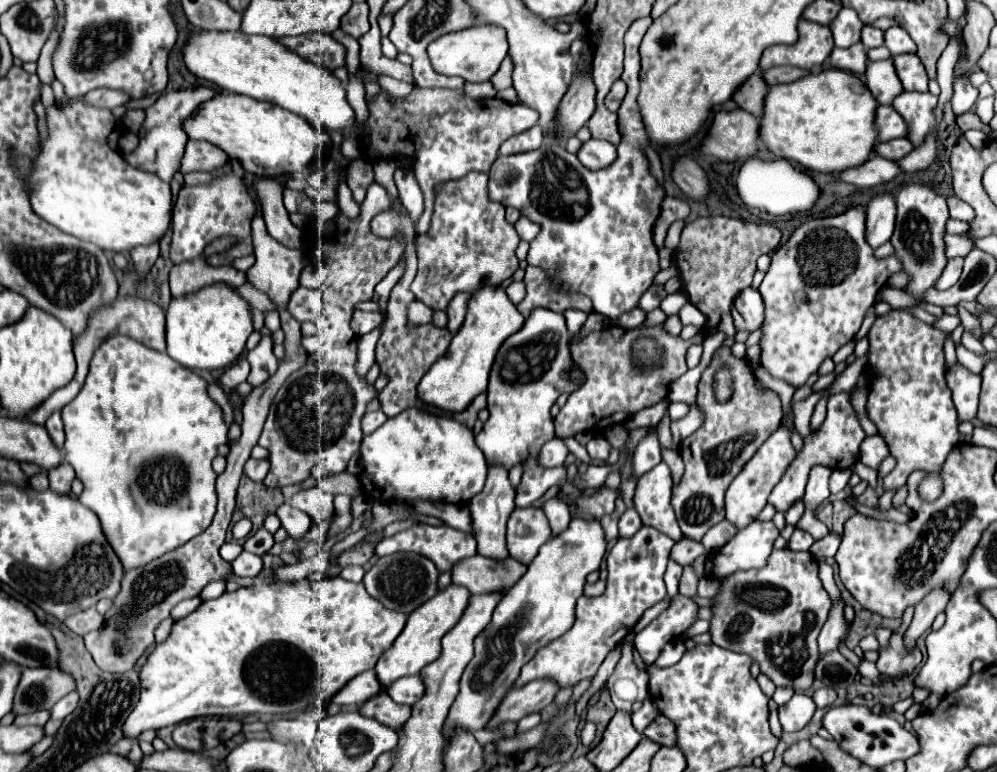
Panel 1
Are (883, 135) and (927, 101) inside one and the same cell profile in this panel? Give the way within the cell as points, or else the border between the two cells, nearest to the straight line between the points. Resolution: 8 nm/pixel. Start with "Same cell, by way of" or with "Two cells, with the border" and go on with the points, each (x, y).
Two cells, with the border (892, 106), (902, 116), (902, 119), (904, 119), (905, 124), (907, 125), (908, 134), (906, 138)

